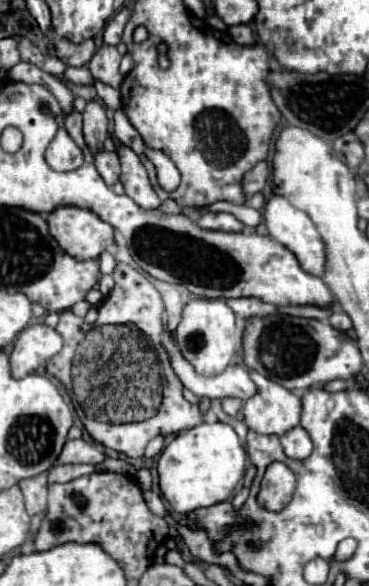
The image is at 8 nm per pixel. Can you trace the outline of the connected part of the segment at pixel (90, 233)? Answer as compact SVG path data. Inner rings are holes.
M59 207L47 215L47 223L61 249L77 261L97 261L115 243L113 227L89 209Z

